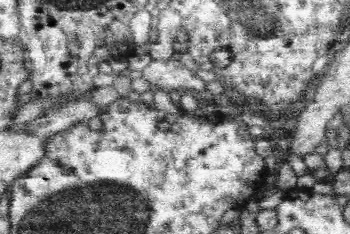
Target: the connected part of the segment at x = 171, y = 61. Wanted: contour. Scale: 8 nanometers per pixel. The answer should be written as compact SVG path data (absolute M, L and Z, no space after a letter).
M180 57L153 60L143 69L143 77L152 86L166 91L183 89L206 89L207 82L194 70L188 69Z

